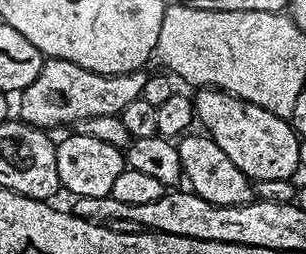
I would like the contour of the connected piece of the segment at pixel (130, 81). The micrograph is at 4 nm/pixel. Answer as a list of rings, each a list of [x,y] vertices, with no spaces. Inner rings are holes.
[[[48,58],[37,81],[33,81],[33,85],[18,96],[17,115],[22,122],[44,129],[63,127],[66,123],[76,125],[87,118],[122,116],[126,107],[142,100],[148,76],[146,70],[124,75],[102,75],[81,69],[81,65],[73,65],[73,61]]]

